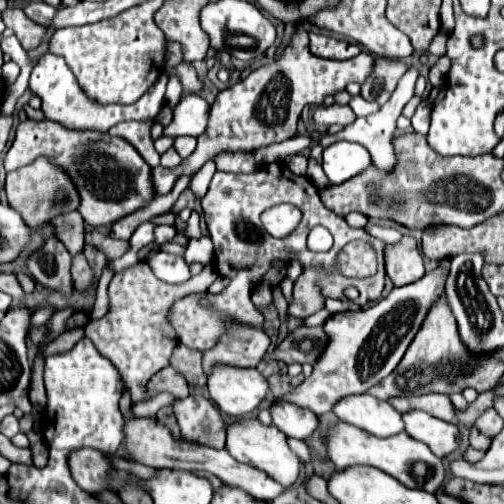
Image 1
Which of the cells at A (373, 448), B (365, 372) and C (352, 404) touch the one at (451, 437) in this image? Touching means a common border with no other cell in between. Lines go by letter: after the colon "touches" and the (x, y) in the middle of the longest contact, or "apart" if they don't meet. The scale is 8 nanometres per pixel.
A: touches (424, 443)
B: apart
C: touches (404, 422)

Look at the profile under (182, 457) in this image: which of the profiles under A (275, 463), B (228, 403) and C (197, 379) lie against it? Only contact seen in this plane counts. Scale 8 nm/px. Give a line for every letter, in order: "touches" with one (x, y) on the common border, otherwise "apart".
A: touches (254, 467)
B: apart
C: apart

